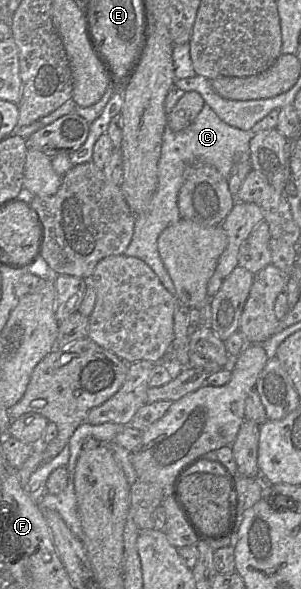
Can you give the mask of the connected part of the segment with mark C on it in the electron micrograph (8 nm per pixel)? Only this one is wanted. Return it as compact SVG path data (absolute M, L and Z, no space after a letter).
M206 104L188 127L179 131L166 128L158 164L157 188L149 207L145 211L136 213L133 237L124 255L144 261L170 293L175 295L175 287L159 255L157 240L166 227L181 219L178 195L186 181L188 163L191 160L206 161L216 167L222 175L228 177L234 163L240 159L250 159L249 146L253 136L253 131L241 130L224 122Z

